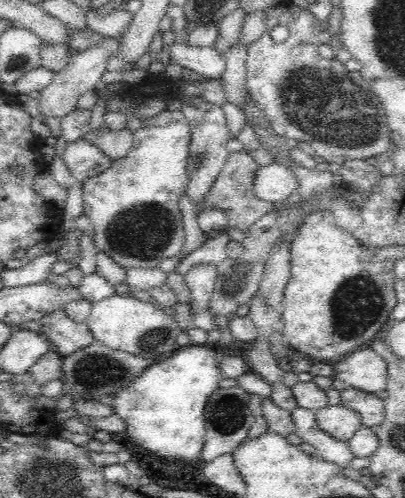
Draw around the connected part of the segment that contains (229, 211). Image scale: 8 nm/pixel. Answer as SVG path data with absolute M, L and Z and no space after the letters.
M241 151L230 154L221 173L208 191L204 202L200 205L198 213L211 209L211 207L218 207L227 216L229 227L241 229L243 232L248 230L258 219L267 215L272 209L271 203L259 199L253 193L255 175L259 167L260 165L257 164L253 156L247 152Z

